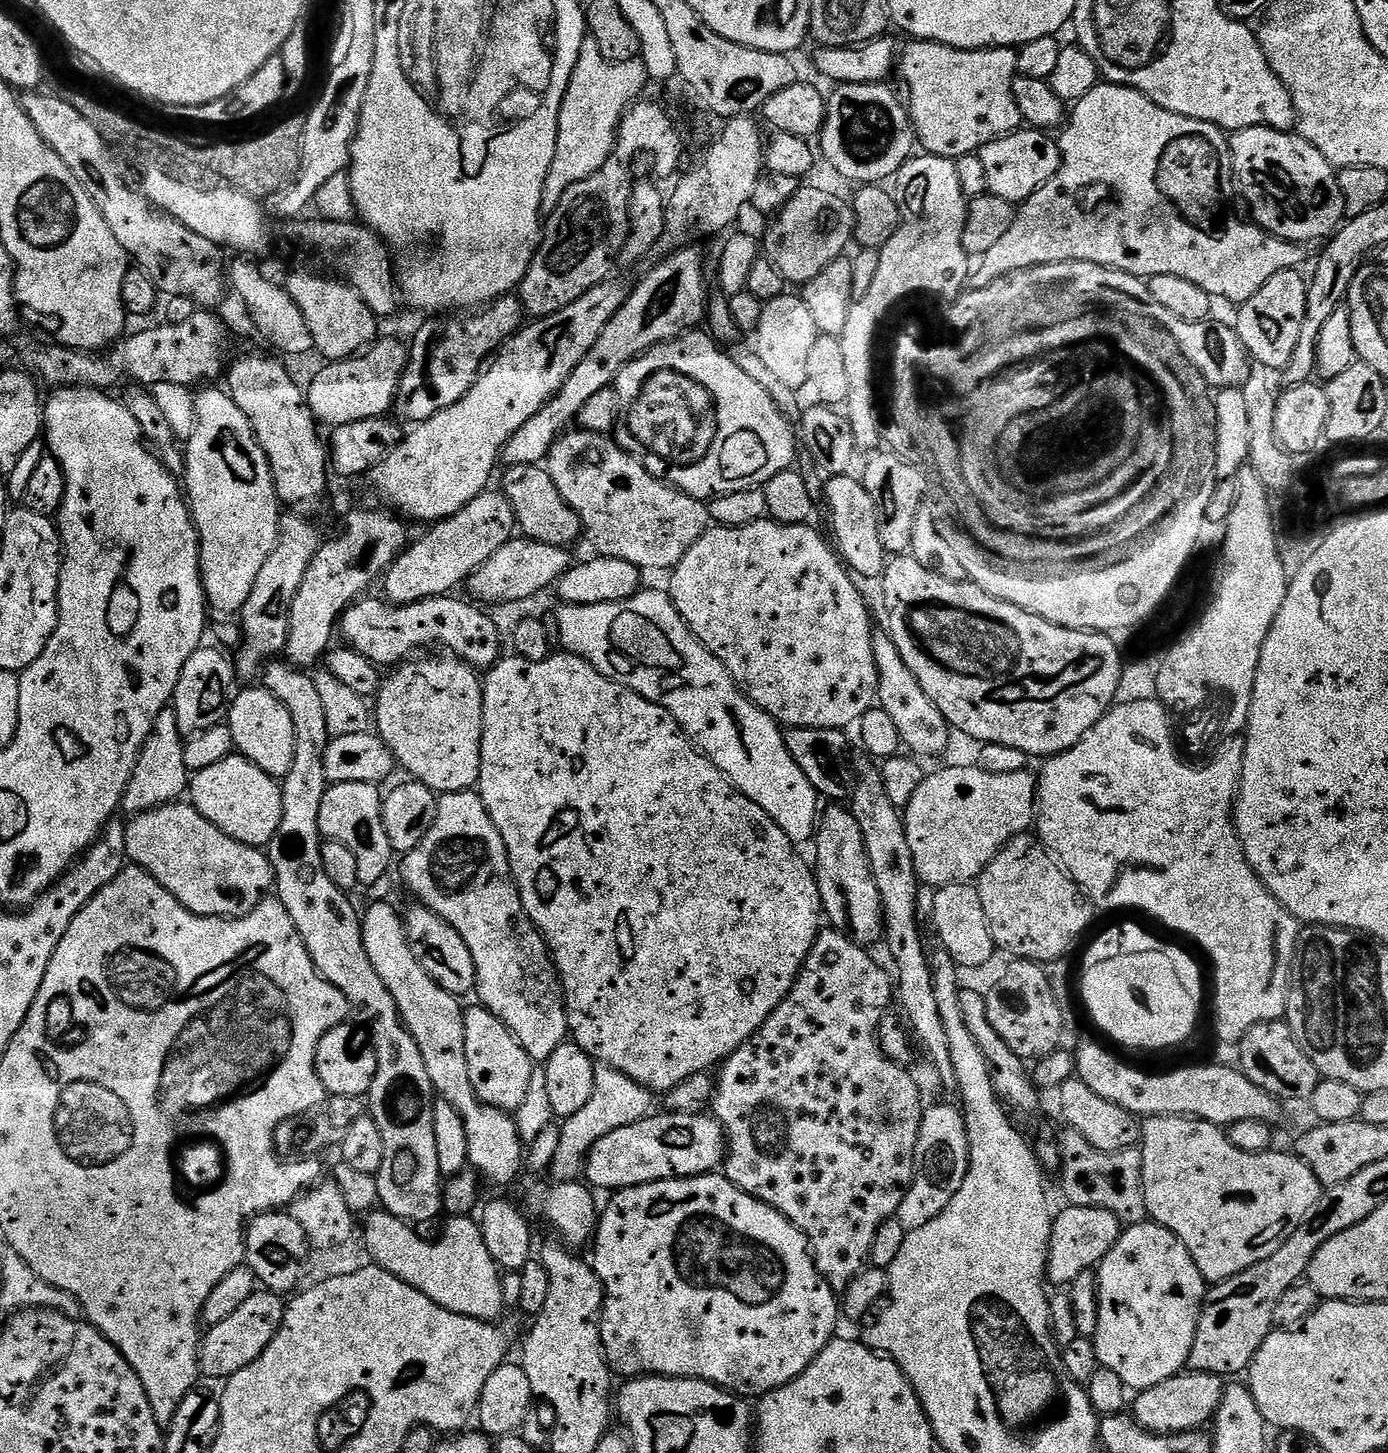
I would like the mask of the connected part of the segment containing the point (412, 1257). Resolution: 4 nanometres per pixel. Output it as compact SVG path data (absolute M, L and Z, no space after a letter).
M383 1208L366 1217L362 1235L373 1263L426 1294L436 1305L451 1313L495 1321L504 1312L501 1269L490 1255L479 1223L468 1216L451 1217L440 1238L432 1243L422 1238L409 1221L397 1218Z

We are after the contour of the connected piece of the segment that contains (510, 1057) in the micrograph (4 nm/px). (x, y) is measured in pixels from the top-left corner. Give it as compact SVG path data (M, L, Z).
M469 1007L464 1014L466 1066L470 1070L470 1082L481 1102L515 1114L522 1102L526 1102L534 1062L529 1058L528 1051L516 1041L513 1032L489 1008L475 1007Z

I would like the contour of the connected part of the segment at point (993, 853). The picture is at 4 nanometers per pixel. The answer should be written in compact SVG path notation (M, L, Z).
M940 766L937 772L929 771L925 775L922 786L910 798L907 808L903 809L904 829L906 830L906 842L910 842L910 854L914 858L916 875L920 877L925 885L932 884L933 889L945 888L947 884L966 884L979 881L980 875L986 870L986 866L995 858L1002 849L1008 845L1016 836L1025 835L1033 827L1036 814L1036 785L1038 783L1031 771L1025 770L1018 774L986 774L981 768L954 769Z

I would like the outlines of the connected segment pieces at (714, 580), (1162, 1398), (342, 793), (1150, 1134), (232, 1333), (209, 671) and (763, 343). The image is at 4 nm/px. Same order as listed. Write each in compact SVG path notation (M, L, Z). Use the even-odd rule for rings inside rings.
M765 518L758 522L750 522L737 528L709 527L704 536L690 548L687 554L671 569L672 581L666 585L666 591L671 596L678 614L686 622L686 626L710 649L718 659L730 670L745 696L763 712L770 713L776 723L788 728L839 728L848 730L855 725L877 703L879 690L879 672L875 665L874 646L872 639L874 628L868 617L868 604L862 593L856 589L857 581L853 573L846 567L837 549L831 543L824 541L824 536L818 529L807 524L780 524L777 520Z
M1185 1370L1174 1378L1166 1378L1166 1382L1158 1382L1158 1386L1143 1389L1137 1395L1140 1397L1131 1401L1130 1412L1146 1430L1157 1434L1200 1430L1205 1427L1207 1420L1209 1423L1215 1417L1225 1391L1226 1384L1221 1377L1209 1372Z
M342 782L329 786L322 798L322 810L318 810L318 826L324 840L342 842L346 850L354 853L358 862L360 884L367 886L378 882L382 874L392 867L394 853L390 838L386 838L386 826L382 826L382 806L384 796L375 784L366 782Z
M1150 1116L1143 1121L1142 1147L1140 1148L1141 1178L1144 1183L1149 1217L1155 1223L1168 1228L1183 1242L1190 1254L1190 1258L1194 1258L1198 1270L1204 1275L1205 1281L1219 1282L1229 1280L1234 1274L1238 1274L1266 1258L1270 1258L1270 1254L1274 1254L1274 1250L1278 1250L1278 1246L1283 1244L1288 1235L1300 1225L1302 1218L1306 1218L1306 1213L1314 1207L1314 1202L1318 1202L1322 1186L1318 1182L1314 1170L1310 1170L1310 1166L1299 1156L1295 1154L1287 1156L1284 1152L1276 1151L1269 1150L1258 1154L1250 1154L1246 1150L1238 1150L1238 1146L1234 1146L1230 1142L1227 1131L1221 1125L1211 1124L1205 1120L1193 1120L1186 1116Z
M257 1290L235 1314L222 1322L211 1325L203 1333L200 1341L200 1371L212 1380L227 1381L228 1377L238 1374L250 1362L254 1362L264 1353L266 1346L278 1334L284 1321L285 1301L275 1292Z
M201 646L197 648L194 654L190 654L186 666L182 666L182 674L176 683L176 689L172 695L170 707L174 710L174 714L178 718L178 730L180 731L180 735L185 738L197 736L202 730L210 730L210 726L218 726L219 724L225 723L228 719L228 710L234 699L232 687L238 684L238 677L233 661L229 659L229 657L227 660L227 658L219 652L221 649L219 647L216 648Z
M785 294L764 304L762 322L758 322L758 330L754 334L754 349L763 359L764 365L767 365L784 385L800 390L808 384L810 353L814 342L818 342L820 336L810 306L806 306L806 302L799 295Z

